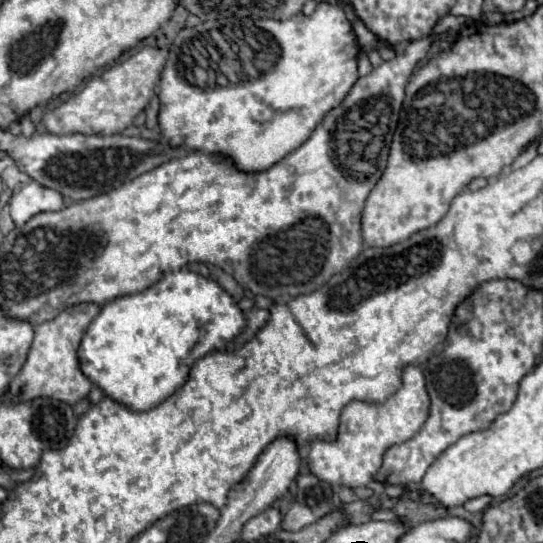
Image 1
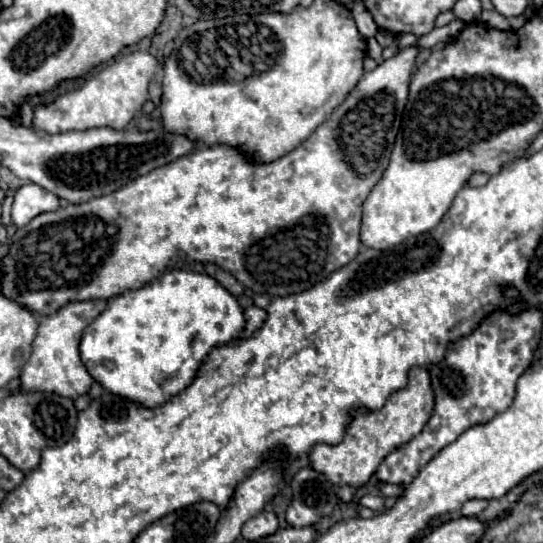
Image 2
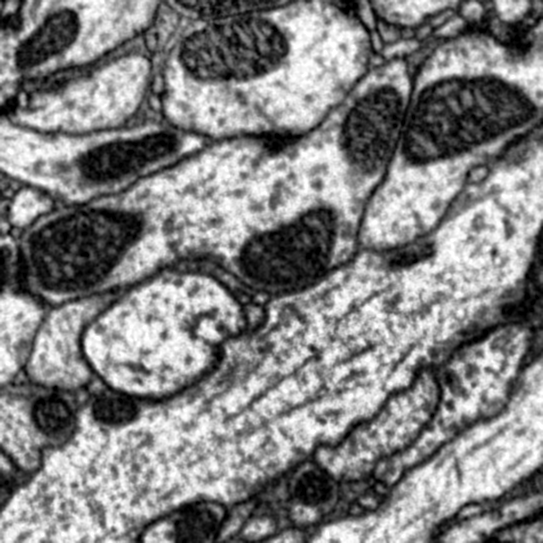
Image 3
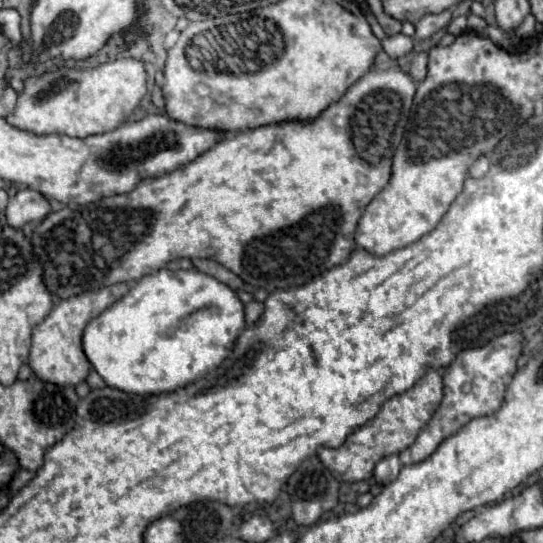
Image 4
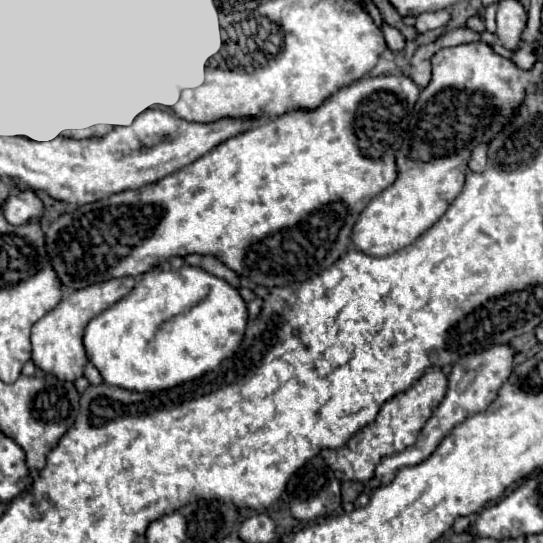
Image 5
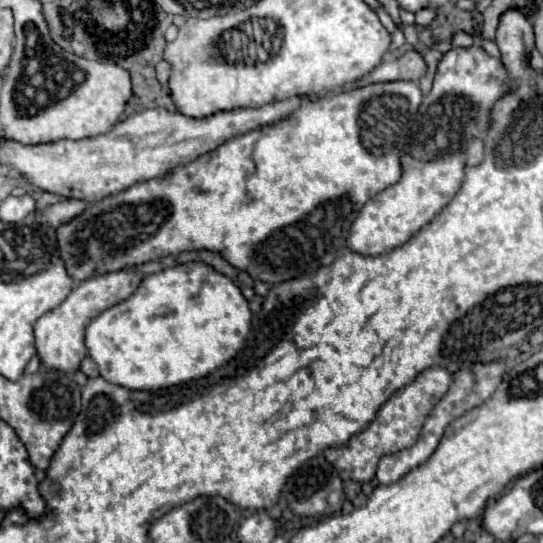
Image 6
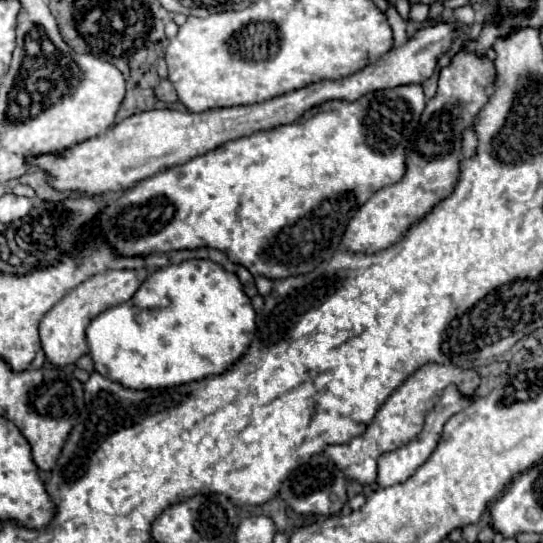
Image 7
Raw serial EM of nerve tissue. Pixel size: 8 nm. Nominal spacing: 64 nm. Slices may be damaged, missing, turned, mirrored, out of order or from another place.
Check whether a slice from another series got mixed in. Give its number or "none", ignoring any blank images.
none

